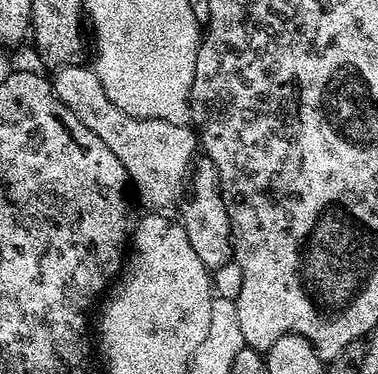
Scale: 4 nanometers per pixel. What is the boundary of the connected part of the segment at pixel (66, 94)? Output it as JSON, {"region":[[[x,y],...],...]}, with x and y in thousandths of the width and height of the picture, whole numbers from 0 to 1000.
{"region":[[[172,174],[146,193],[148,211],[135,214],[135,227],[148,257],[209,313],[228,345],[259,356],[312,430],[323,430],[354,503],[357,529],[362,521],[392,551],[384,556],[413,570],[444,559],[434,553],[463,556],[500,508],[513,439],[524,425],[524,364],[516,348],[497,334],[450,334],[450,324],[415,318],[357,318],[323,302],[323,291],[312,291],[265,225],[251,187],[241,176],[222,176]]]}

